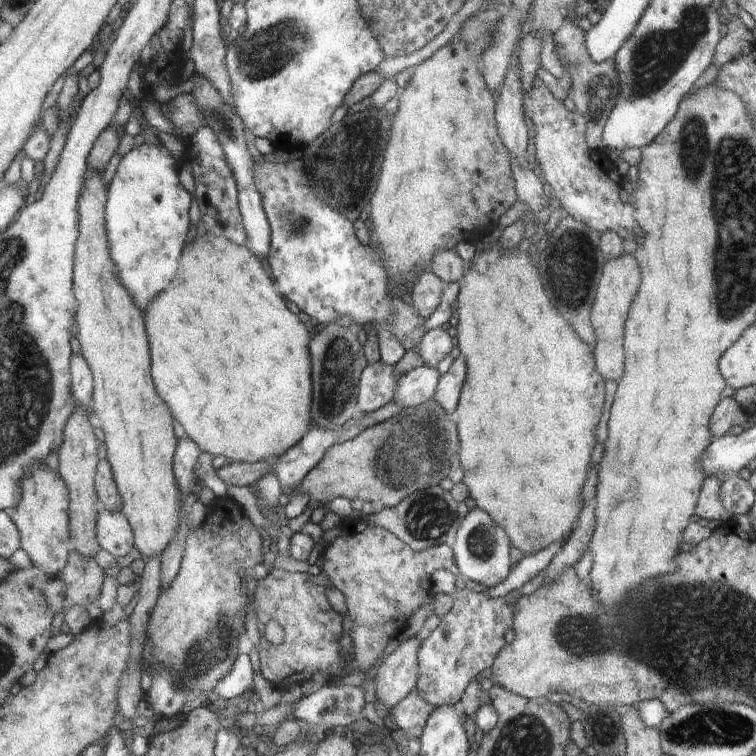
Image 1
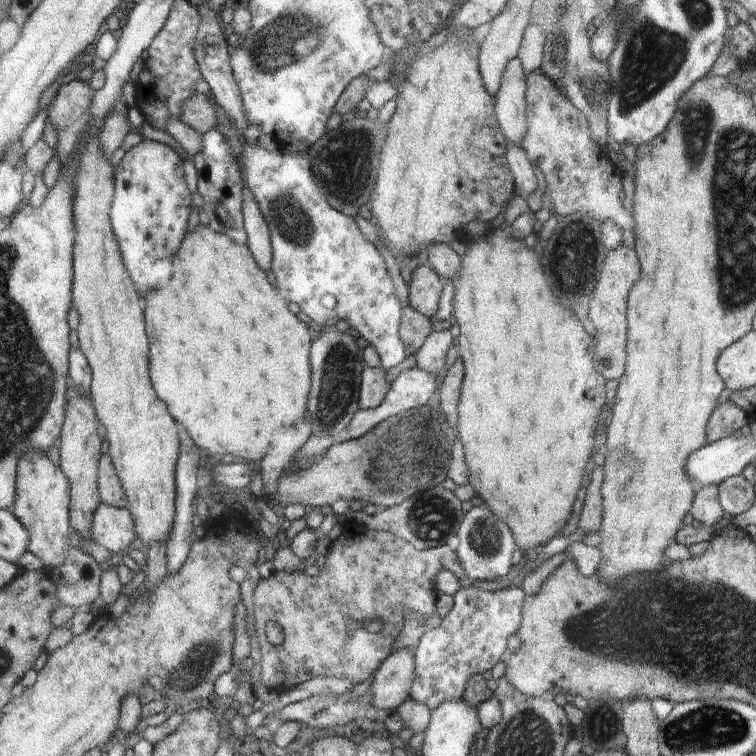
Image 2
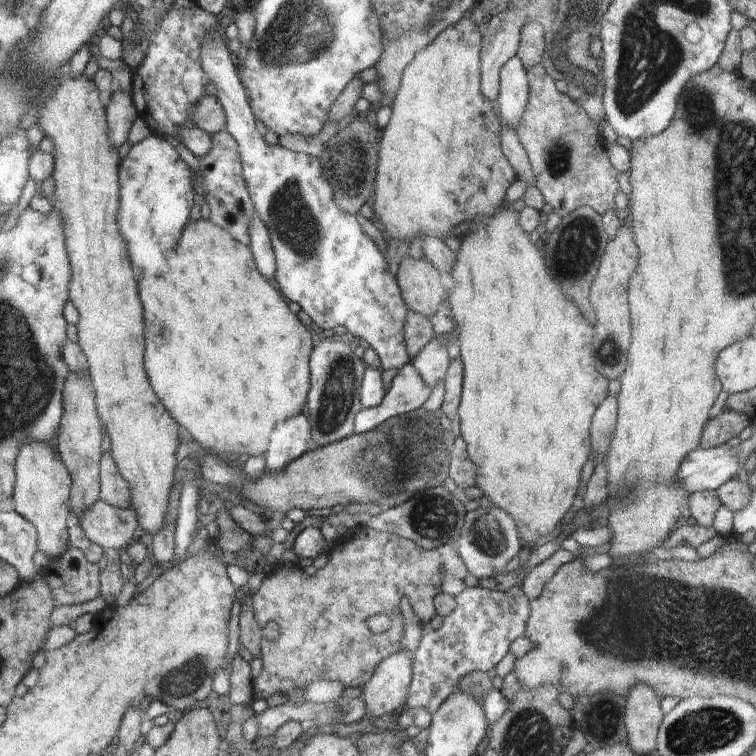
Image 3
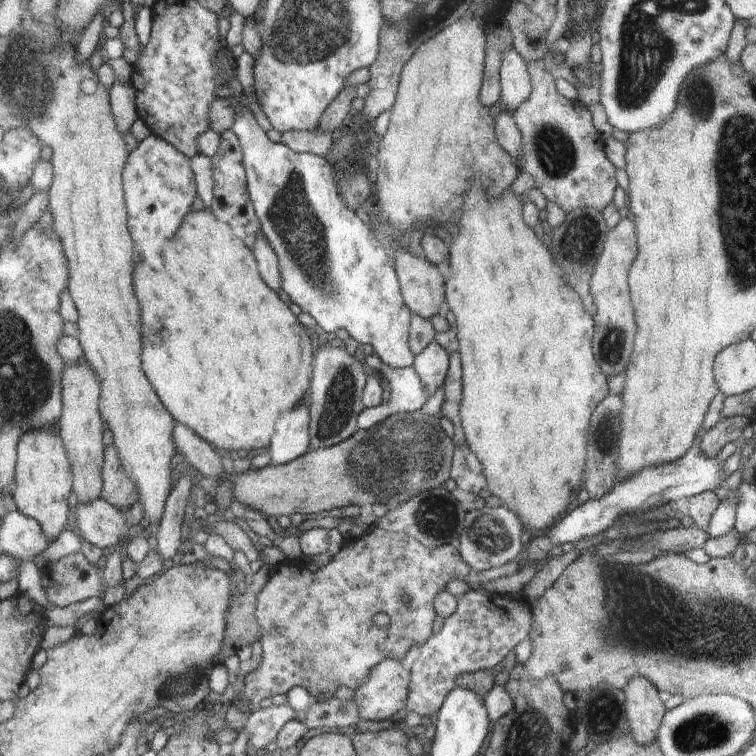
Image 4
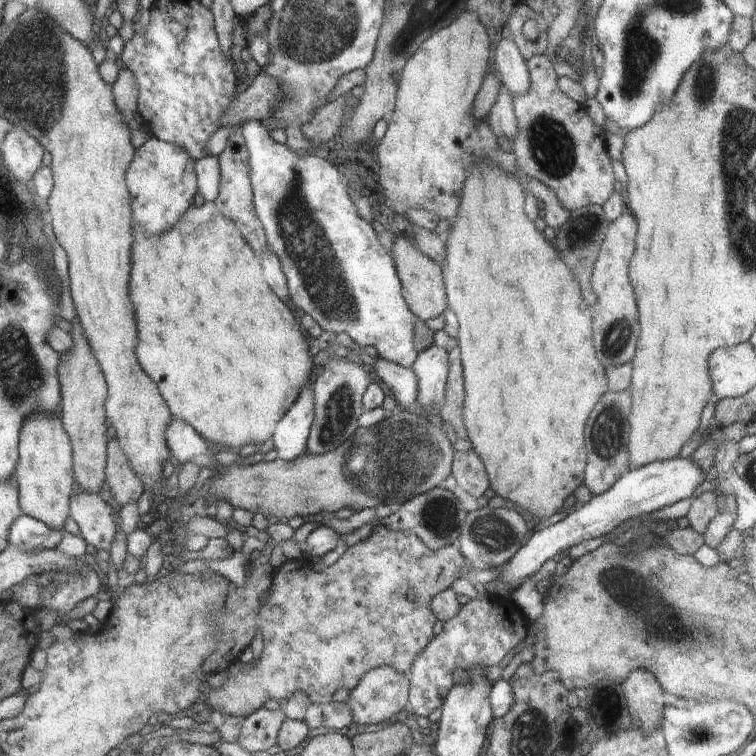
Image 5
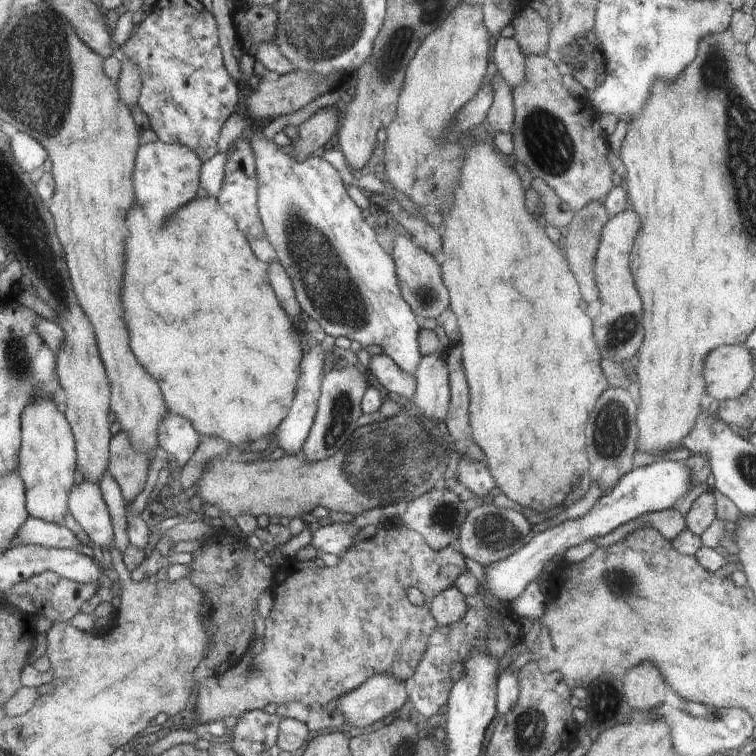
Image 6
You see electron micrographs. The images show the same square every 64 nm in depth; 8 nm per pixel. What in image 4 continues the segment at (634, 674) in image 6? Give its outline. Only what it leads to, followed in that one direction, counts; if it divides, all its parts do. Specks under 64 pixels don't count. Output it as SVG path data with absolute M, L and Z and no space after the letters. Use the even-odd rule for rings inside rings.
M635 675L623 691L629 732L636 744L646 746L656 738L664 716L664 704L658 696L657 686L648 678Z

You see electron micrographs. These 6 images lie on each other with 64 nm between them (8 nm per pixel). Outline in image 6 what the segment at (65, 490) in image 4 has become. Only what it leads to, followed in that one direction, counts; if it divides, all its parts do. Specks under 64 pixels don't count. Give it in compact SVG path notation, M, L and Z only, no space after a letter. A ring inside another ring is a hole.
M38 396L29 408L26 408L23 416L23 447L21 450L21 463L18 469L20 476L26 480L28 488L28 508L32 516L45 519L48 522L62 525L66 514L70 510L70 498L72 490L77 486L76 474L78 474L79 452L78 439L74 428L66 416L65 407L55 402L52 396Z

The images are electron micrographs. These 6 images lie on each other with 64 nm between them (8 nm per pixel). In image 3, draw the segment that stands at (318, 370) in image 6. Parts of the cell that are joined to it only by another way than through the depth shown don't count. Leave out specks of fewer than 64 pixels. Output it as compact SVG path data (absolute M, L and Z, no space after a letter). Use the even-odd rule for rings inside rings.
M300 412L292 418L282 420L269 439L269 448L264 456L265 472L276 474L311 447L311 424L306 413Z

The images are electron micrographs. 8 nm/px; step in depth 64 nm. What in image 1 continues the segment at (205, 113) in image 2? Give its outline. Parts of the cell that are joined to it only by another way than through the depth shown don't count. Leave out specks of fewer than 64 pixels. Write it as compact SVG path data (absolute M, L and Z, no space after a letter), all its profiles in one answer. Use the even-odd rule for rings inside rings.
M182 93L180 96L172 98L168 104L171 107L173 122L176 122L174 126L180 128L182 134L189 136L198 132L198 128L206 125L204 116L200 114L191 93Z

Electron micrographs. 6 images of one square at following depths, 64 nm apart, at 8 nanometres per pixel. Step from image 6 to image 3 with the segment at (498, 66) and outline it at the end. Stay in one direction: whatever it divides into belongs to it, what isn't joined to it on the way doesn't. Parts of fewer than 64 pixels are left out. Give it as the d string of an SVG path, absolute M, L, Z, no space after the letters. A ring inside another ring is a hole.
M517 54L502 66L499 74L499 93L495 102L501 123L516 130L522 122L522 112L530 96L527 71Z

